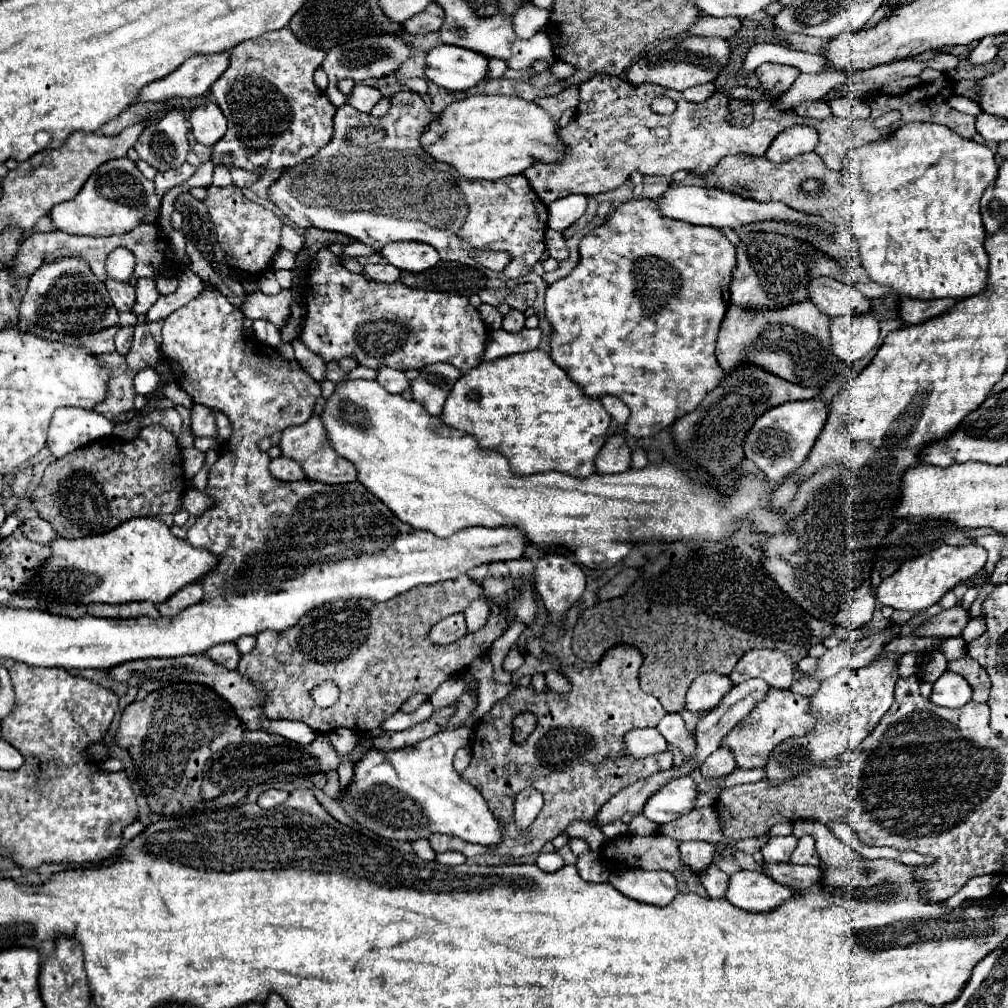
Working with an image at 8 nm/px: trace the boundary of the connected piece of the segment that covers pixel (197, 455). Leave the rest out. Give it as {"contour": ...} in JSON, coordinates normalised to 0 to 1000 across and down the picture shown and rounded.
{"contour":[[[195,444],[182,446],[182,466],[184,466],[184,472],[191,474],[201,464],[201,456],[203,456],[203,450],[197,448]]]}

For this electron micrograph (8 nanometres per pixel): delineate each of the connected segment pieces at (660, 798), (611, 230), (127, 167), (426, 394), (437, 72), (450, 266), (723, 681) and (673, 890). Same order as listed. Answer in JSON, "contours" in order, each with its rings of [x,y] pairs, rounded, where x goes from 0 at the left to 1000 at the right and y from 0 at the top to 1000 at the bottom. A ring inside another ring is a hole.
{"contours":[[[[674,770],[656,780],[638,800],[636,808],[652,817],[662,817],[688,804],[691,784],[686,770]]],[[[626,198],[612,204],[610,212],[604,214],[604,218],[596,224],[592,224],[588,230],[584,230],[576,242],[574,242],[574,260],[566,268],[564,274],[549,280],[543,286],[541,292],[541,315],[547,323],[547,355],[551,361],[555,361],[559,367],[564,369],[564,373],[576,383],[580,393],[596,397],[598,393],[610,393],[618,397],[624,407],[624,419],[622,419],[622,433],[628,435],[644,435],[666,423],[676,411],[682,411],[684,407],[691,405],[693,399],[699,395],[703,387],[707,387],[717,377],[717,367],[709,353],[709,337],[715,323],[715,317],[721,310],[723,298],[723,282],[727,276],[729,266],[729,244],[711,228],[703,224],[689,224],[678,218],[666,218],[652,210],[652,202],[648,198]]],[[[128,157],[108,159],[98,165],[88,179],[84,181],[82,188],[68,200],[63,200],[51,208],[51,218],[57,228],[76,234],[112,234],[112,232],[126,232],[134,224],[142,220],[156,220],[156,206],[158,198],[154,192],[154,185],[146,179],[130,161]]],[[[426,361],[416,367],[416,373],[408,379],[410,397],[414,397],[426,411],[436,413],[439,399],[447,389],[457,369],[447,361]]],[[[438,44],[426,52],[422,73],[443,89],[463,89],[483,79],[485,58],[463,48]]],[[[436,260],[428,268],[416,272],[398,270],[398,280],[408,286],[438,288],[457,294],[473,292],[477,286],[481,286],[481,278],[483,276],[475,266],[461,264],[455,260]]],[[[711,667],[693,669],[684,681],[680,691],[680,704],[693,706],[709,702],[717,690],[727,683],[723,671],[715,671]]],[[[620,863],[606,867],[604,875],[616,887],[648,899],[662,899],[674,887],[672,871],[660,863]]]]}

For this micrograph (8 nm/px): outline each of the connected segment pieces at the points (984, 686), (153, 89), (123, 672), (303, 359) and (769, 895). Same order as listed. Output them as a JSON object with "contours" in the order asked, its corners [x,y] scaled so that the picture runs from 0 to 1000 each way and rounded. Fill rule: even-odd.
{"contours":[[[[961,651],[951,655],[951,657],[945,657],[941,659],[941,665],[953,669],[965,683],[965,694],[967,696],[979,696],[981,694],[981,671],[977,669],[977,665],[967,657],[963,655]]],[[[225,52],[207,54],[207,56],[191,56],[172,73],[156,81],[148,81],[144,87],[140,87],[140,93],[136,93],[134,103],[197,97],[223,71],[225,63],[227,63]]],[[[191,649],[191,651],[176,651],[176,653],[148,653],[148,655],[132,655],[122,657],[118,661],[112,661],[106,665],[106,671],[114,677],[122,677],[128,683],[142,683],[144,687],[152,687],[168,677],[197,677],[213,687],[217,687],[225,696],[235,704],[237,714],[243,718],[245,724],[257,724],[257,712],[259,712],[259,685],[255,685],[249,677],[245,677],[237,667],[223,665],[221,661],[213,661],[213,657],[207,657],[203,649]]],[[[291,337],[291,345],[293,345],[293,355],[295,359],[301,363],[303,369],[307,369],[314,379],[318,379],[322,375],[322,357],[316,355],[314,351],[307,349],[299,337]]],[[[729,865],[721,881],[721,893],[741,905],[767,905],[787,889],[787,883],[755,865]]]]}

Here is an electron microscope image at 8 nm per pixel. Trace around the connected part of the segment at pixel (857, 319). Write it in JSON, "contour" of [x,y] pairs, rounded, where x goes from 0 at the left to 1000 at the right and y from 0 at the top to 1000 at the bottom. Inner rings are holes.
{"contour":[[[832,313],[824,317],[826,349],[838,359],[860,353],[872,337],[872,319],[866,313]]]}

